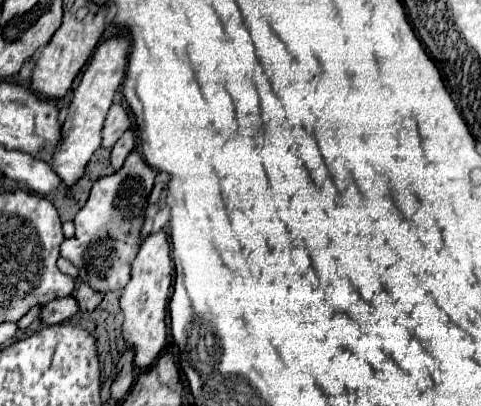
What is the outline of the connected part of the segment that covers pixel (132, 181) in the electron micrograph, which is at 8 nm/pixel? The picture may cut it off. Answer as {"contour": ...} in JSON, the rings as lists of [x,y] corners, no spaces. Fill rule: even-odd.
{"contour":[[[133,150],[119,172],[105,176],[93,184],[87,204],[77,212],[73,220],[75,236],[71,240],[63,240],[61,256],[71,260],[81,270],[79,280],[89,282],[91,288],[113,292],[129,282],[131,252],[135,256],[139,251],[142,243],[141,228],[144,223],[142,214],[131,214],[129,210],[143,210],[147,206],[147,196],[153,188],[155,176],[157,172],[149,168],[145,160]],[[103,246],[109,246],[111,252],[103,254]]]}

